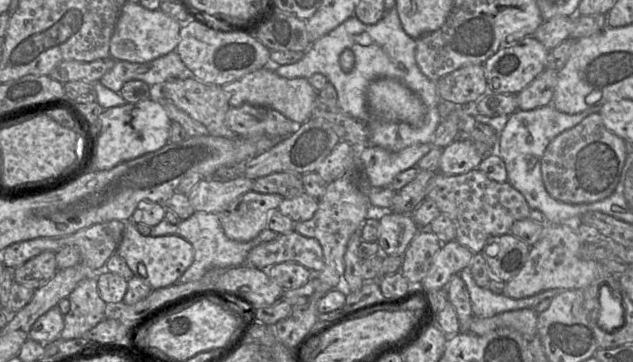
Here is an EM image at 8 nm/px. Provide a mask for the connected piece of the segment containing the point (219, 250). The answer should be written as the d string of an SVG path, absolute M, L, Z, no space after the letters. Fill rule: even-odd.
M194 212L192 216L186 220L181 220L178 224L171 224L164 218L159 224L152 227L151 236L159 237L164 235L178 235L186 239L193 246L194 260L176 282L187 283L199 280L212 268L230 268L245 264L250 250L263 242L275 239L279 234L271 229L265 228L254 239L248 242L238 242L229 239L225 235L217 213Z

